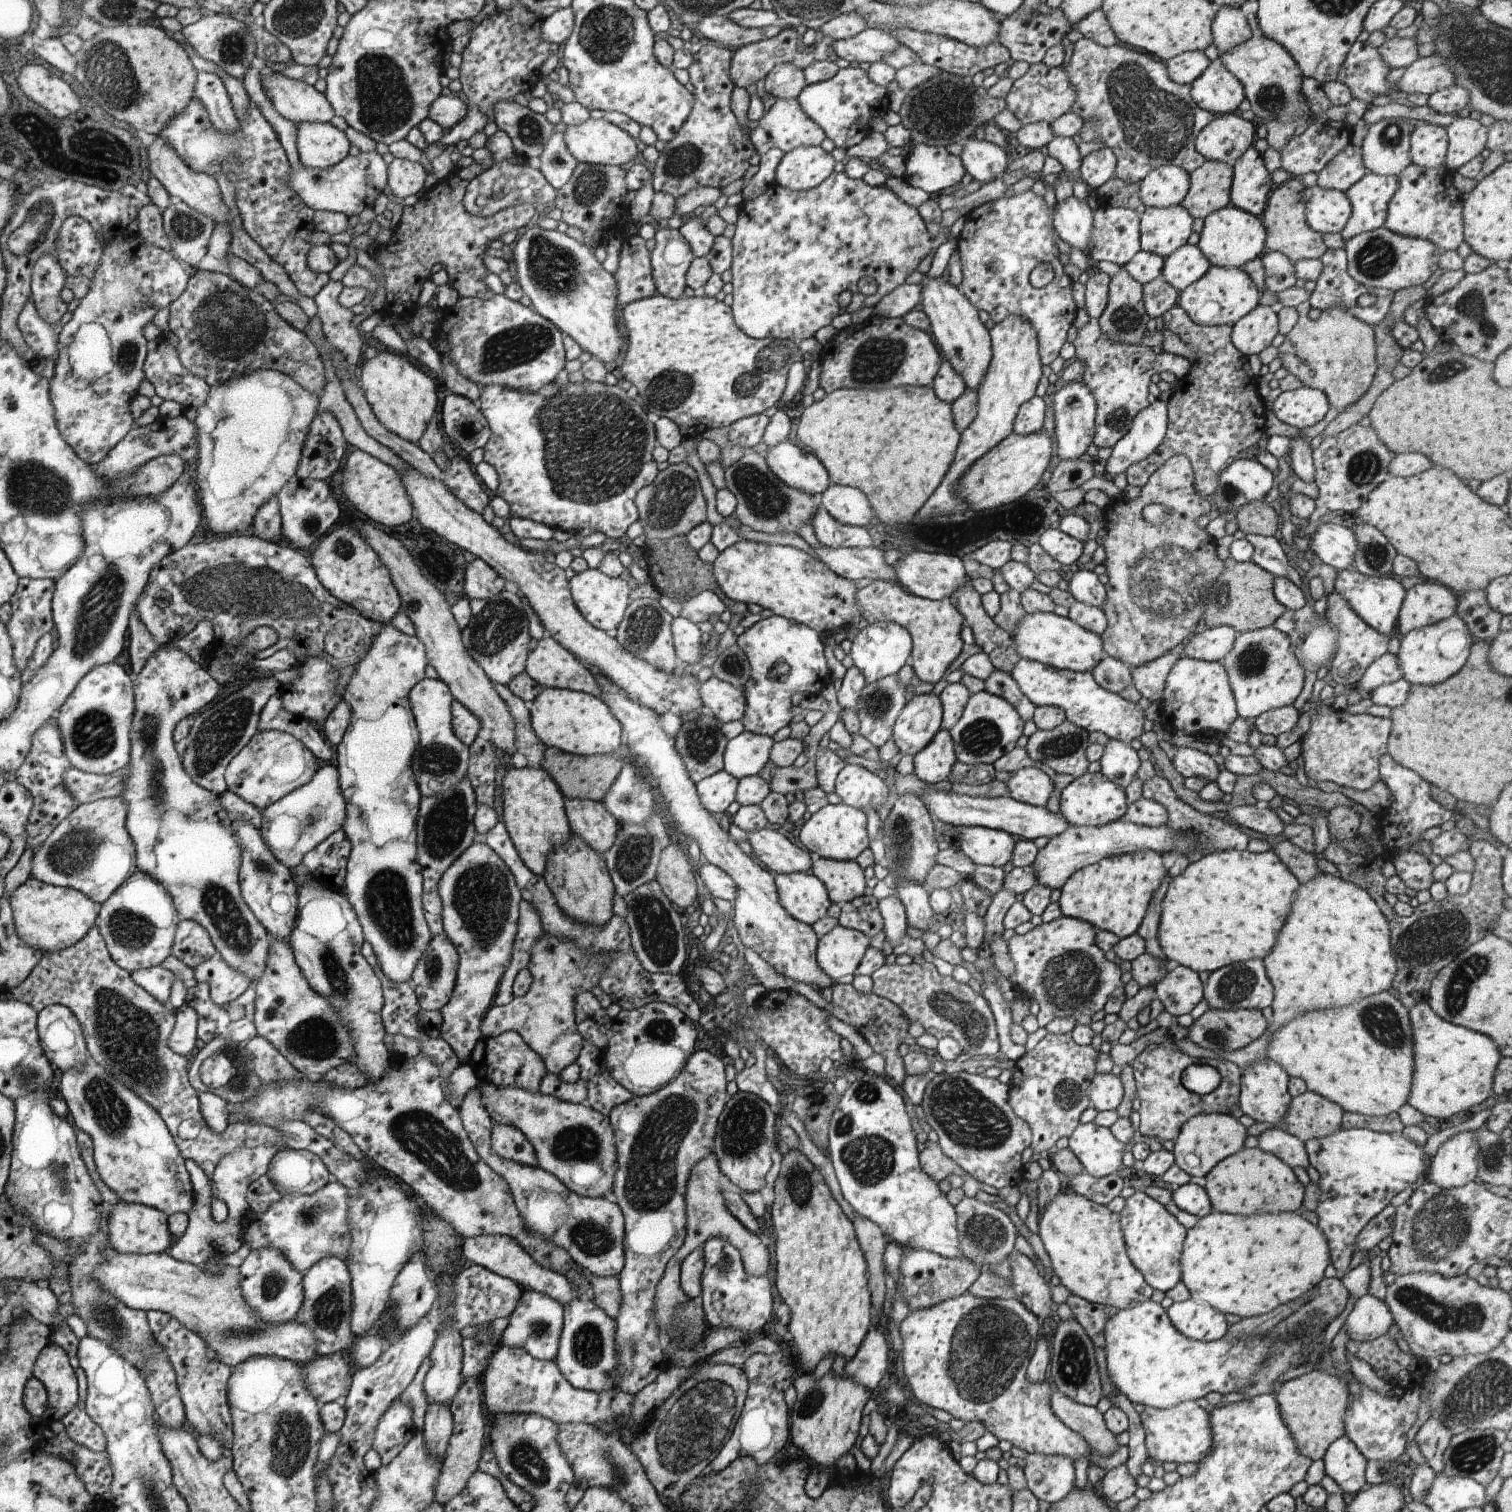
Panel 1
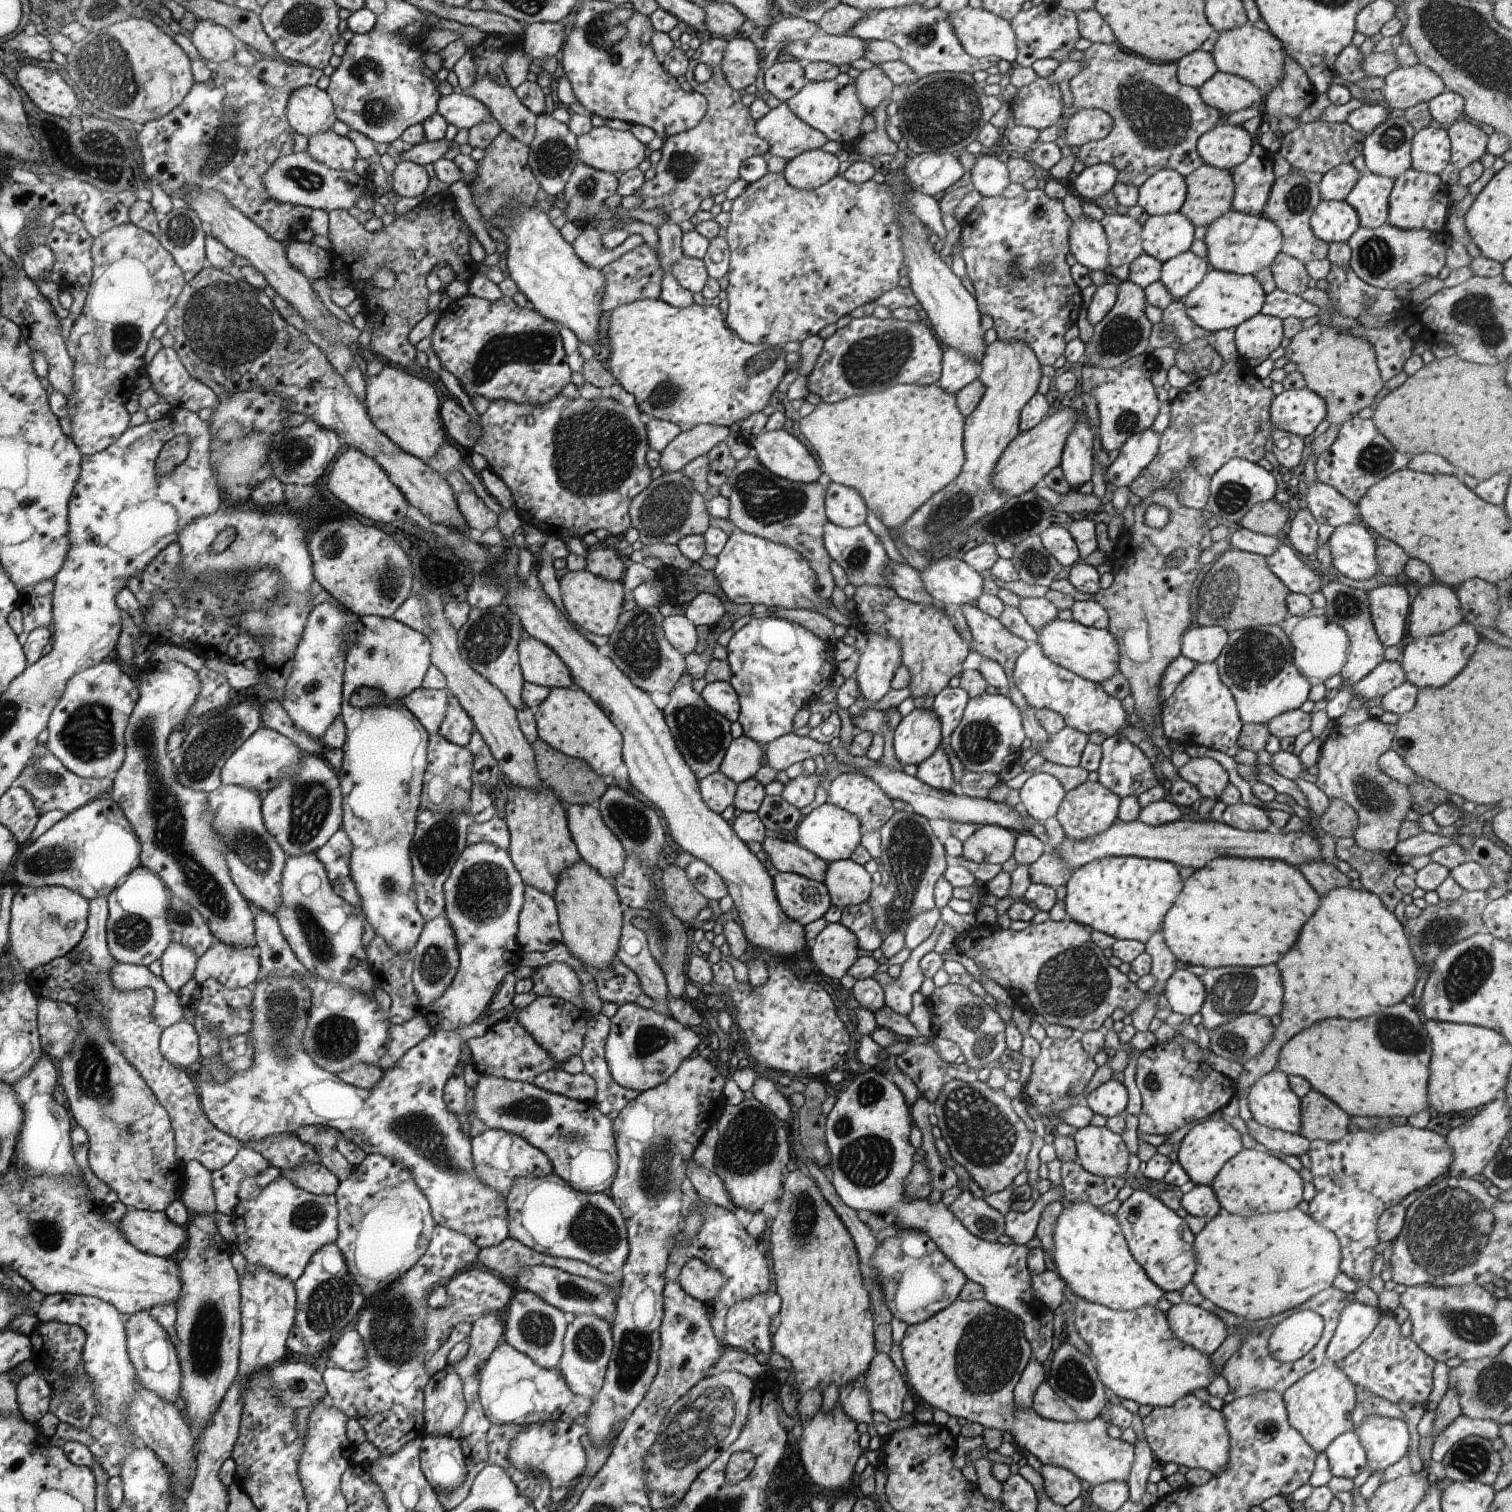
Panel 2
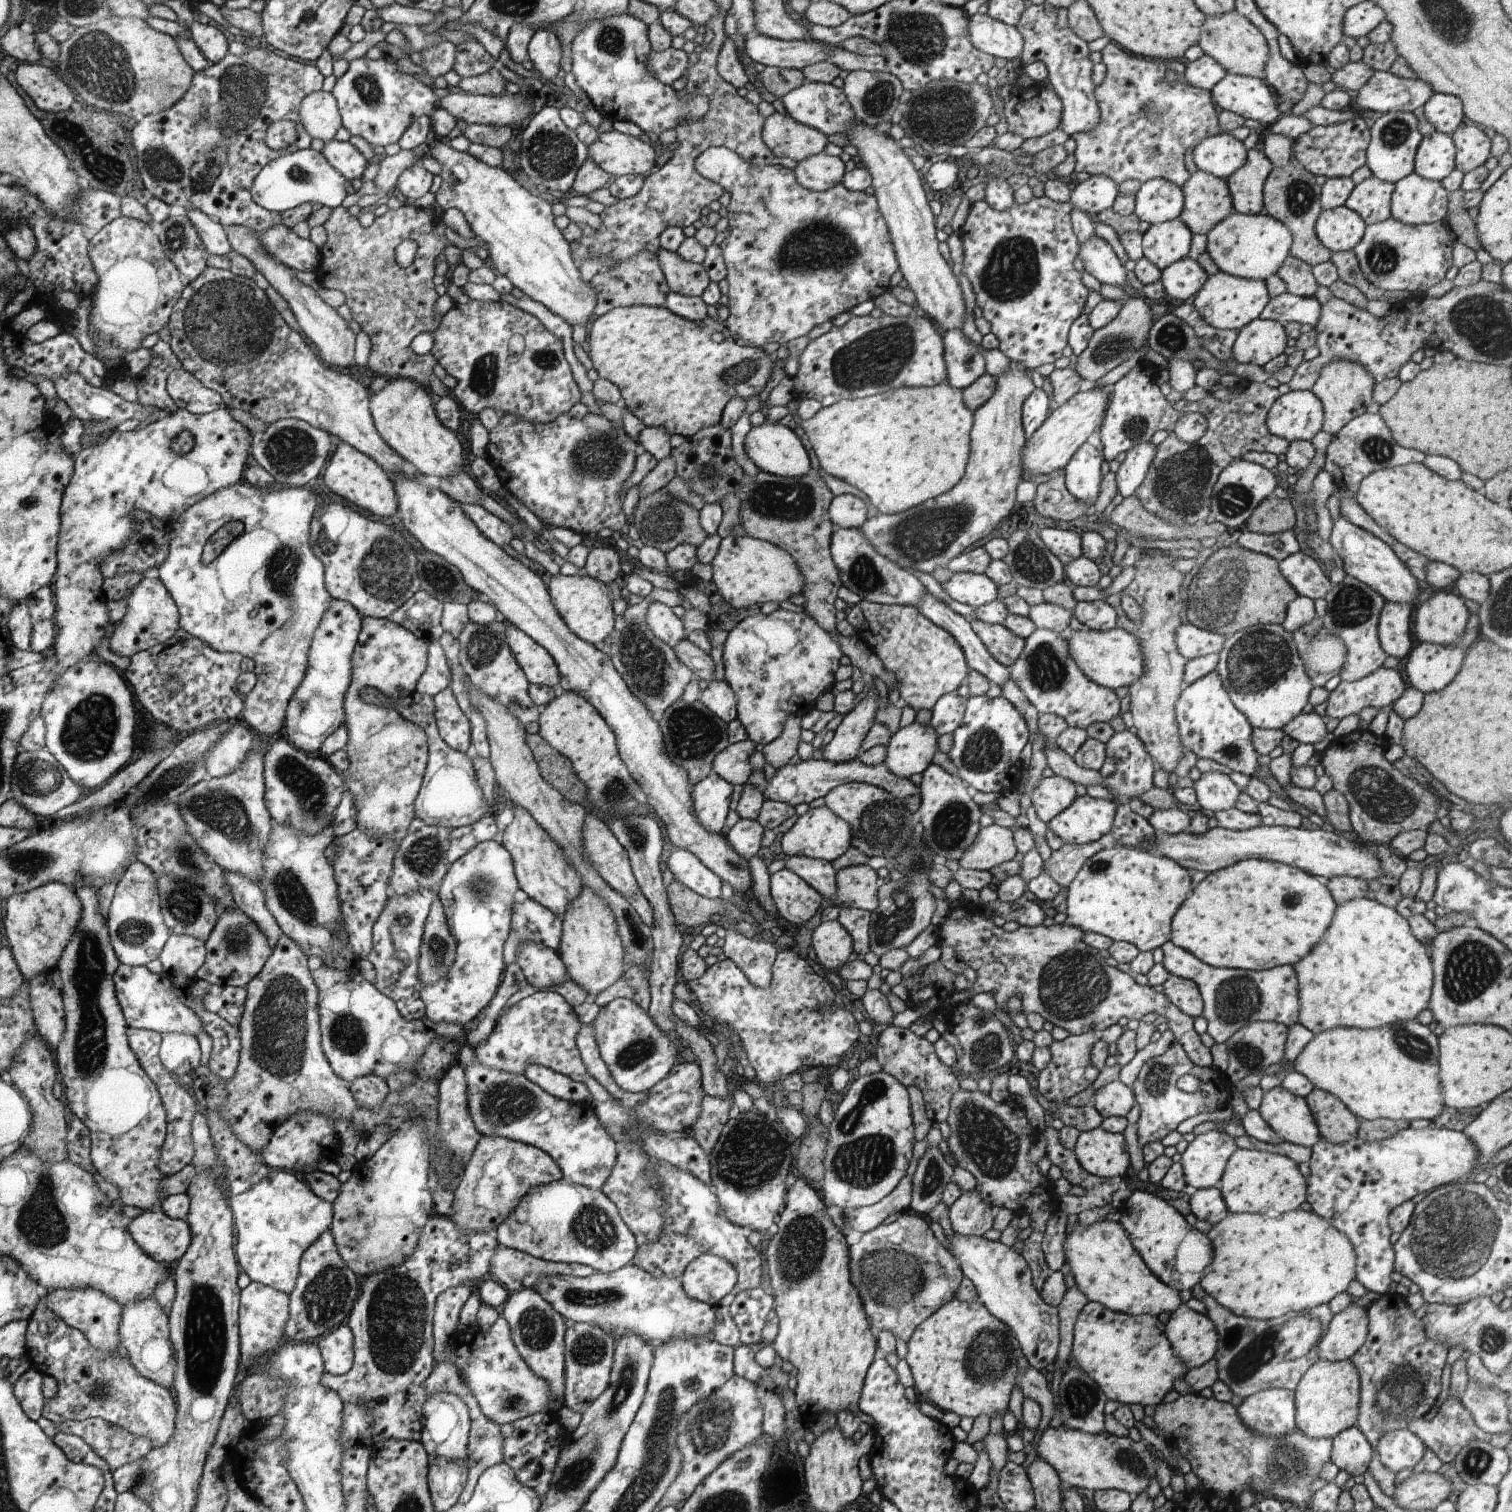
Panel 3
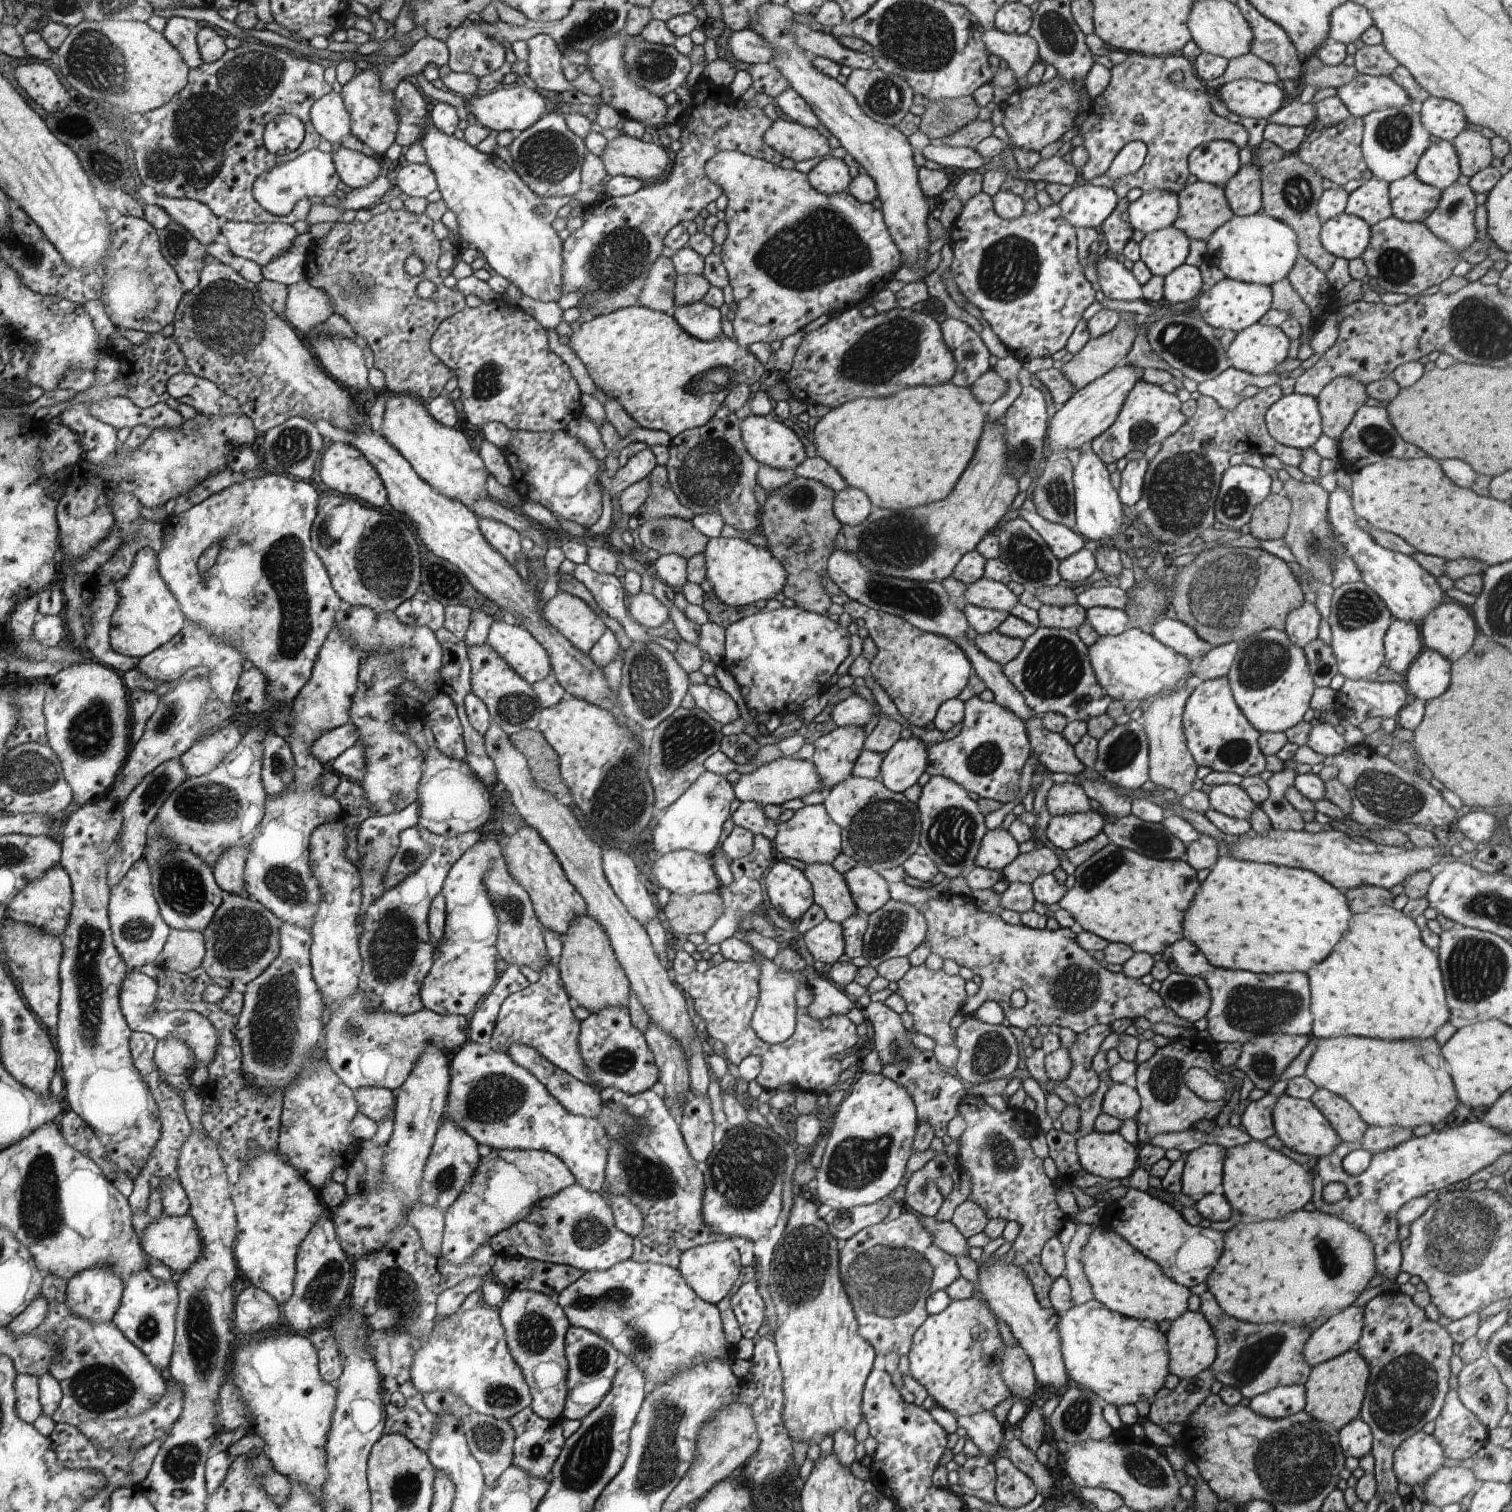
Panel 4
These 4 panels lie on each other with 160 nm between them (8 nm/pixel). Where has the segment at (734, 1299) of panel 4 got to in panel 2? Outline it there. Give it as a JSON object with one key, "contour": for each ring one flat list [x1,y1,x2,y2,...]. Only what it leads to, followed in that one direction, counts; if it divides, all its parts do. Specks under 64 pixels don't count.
{"contour":[[759,1294,733,1304,725,1318,723,1340,724,1346,751,1354,761,1365,768,1363,773,1352,772,1334,768,1329,771,1317,764,1309,766,1297]]}

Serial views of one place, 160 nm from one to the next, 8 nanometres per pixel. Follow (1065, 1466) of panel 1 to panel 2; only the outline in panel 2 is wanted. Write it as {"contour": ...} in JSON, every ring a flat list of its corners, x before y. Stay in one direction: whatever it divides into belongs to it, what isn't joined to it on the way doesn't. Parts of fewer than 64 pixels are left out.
{"contour":[[1042,1465,1040,1474,1044,1479,1045,1493,1057,1504,1066,1507,1082,1496,1082,1481,1067,1468,1058,1465]]}

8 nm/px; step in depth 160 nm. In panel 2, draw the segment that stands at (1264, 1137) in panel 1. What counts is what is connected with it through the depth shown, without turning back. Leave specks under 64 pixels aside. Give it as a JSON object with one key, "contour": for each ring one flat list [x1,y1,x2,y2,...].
{"contour":[[1254,1119,1247,1123,1248,1134,1264,1148,1272,1153,1280,1153,1294,1157,1306,1155,1309,1151,1310,1141,1300,1133,1292,1134,1280,1129,1271,1129]]}

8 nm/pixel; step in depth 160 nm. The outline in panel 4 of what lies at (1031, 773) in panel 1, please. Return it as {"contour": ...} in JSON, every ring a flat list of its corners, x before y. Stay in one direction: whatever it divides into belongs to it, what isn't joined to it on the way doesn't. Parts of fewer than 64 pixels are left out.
{"contour":[[1074,781,1054,783,1045,798,1046,808,1052,817,1081,813,1090,810,1090,799,1084,789]]}

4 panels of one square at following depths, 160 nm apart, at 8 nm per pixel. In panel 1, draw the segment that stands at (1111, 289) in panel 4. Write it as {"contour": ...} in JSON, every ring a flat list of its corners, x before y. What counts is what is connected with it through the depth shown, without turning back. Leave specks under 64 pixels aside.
{"contour":[[1074,195,1053,208,1053,228,1069,246,1079,248,1088,255,1093,244,1093,210,1086,199]]}

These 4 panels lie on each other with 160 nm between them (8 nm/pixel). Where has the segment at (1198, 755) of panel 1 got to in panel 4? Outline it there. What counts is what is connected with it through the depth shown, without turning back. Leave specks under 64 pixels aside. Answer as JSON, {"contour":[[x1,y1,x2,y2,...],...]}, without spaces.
{"contour":[[1229,783,1214,785,1207,795,1212,809,1222,814,1226,813,1235,819,1248,821,1256,806,1240,785]]}

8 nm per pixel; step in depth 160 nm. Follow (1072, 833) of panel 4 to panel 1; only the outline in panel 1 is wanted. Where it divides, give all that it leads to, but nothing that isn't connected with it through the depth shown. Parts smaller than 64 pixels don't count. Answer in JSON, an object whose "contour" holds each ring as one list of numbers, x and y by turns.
{"contour":[[1086,771,1070,782,1059,795,1061,797,1060,816,1064,817,1070,826,1102,826,1120,821,1128,808,1125,789,1106,778,1102,771]]}

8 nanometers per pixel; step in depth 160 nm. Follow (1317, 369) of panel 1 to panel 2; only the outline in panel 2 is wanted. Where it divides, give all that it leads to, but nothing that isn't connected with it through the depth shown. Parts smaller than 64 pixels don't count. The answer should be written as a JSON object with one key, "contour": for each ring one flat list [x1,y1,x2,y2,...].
{"contour":[[1322,321,1310,328,1301,328,1285,347,1284,356,1303,374,1306,388,1326,401,1326,419,1330,425,1342,425,1358,416,1358,412,1366,406,1373,406,1377,394,1385,386,1370,342,1351,330,1333,327]]}

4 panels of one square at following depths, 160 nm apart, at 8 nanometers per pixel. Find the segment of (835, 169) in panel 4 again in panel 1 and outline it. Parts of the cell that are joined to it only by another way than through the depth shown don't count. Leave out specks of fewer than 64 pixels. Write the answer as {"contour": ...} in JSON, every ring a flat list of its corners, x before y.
{"contour":[[799,146,783,153,775,182,793,191,807,191,826,180,834,172,835,163,822,147]]}

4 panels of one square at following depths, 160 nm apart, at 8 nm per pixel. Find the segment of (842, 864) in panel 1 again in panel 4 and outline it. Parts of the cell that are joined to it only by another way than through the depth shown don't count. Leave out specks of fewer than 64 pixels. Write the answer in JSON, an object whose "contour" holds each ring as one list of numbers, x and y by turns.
{"contour":[[856,865,843,874,858,910,871,915,888,900,888,882,870,866]]}

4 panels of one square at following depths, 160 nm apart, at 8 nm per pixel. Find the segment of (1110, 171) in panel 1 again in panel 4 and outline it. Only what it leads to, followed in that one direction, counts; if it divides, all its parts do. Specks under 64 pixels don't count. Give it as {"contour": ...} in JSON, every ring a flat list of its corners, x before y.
{"contour":[[1091,183,1074,186,1058,203,1063,217,1076,229,1095,228,1114,212,1118,198,1114,189]]}

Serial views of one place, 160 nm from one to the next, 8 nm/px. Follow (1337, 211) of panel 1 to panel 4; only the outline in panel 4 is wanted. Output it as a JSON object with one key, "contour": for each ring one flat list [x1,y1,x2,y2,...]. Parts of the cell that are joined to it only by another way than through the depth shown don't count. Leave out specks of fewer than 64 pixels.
{"contour":[[1346,211,1327,220,1321,226,1320,242,1335,257,1355,259,1366,250,1371,237,1371,226]]}

